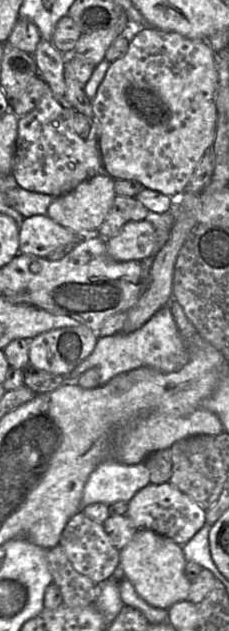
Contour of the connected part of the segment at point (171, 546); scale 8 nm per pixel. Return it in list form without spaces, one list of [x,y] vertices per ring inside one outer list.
[[[140,529],[131,541],[120,550],[119,568],[143,600],[153,607],[168,610],[176,602],[187,600],[188,598],[190,582],[184,573],[186,562],[181,545],[152,530]]]

